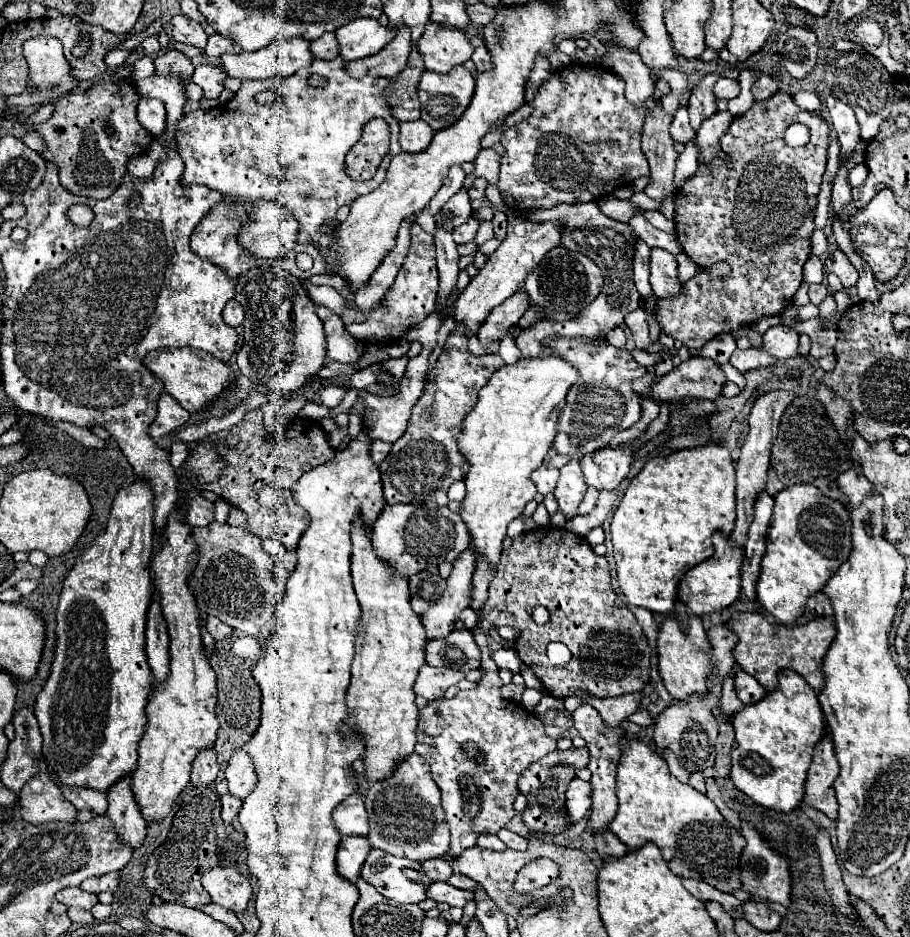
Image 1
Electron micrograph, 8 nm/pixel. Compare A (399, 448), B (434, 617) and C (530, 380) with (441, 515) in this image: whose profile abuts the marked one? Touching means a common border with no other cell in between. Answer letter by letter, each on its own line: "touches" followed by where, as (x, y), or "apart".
A: touches (405, 503)
B: touches (461, 554)
C: touches (466, 528)

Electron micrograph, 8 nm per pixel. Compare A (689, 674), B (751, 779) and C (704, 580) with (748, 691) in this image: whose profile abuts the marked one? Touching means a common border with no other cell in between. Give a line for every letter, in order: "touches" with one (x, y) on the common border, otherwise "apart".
A: apart
B: touches (757, 701)
C: apart

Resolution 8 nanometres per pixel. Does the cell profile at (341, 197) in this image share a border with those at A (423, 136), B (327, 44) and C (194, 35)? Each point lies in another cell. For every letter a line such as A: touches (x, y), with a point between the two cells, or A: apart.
A: touches (398, 137)
B: touches (325, 59)
C: apart

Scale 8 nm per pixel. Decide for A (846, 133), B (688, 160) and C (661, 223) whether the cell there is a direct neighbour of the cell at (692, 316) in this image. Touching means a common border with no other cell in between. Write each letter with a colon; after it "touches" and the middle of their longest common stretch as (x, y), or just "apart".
A: touches (828, 122)
B: touches (688, 178)
C: touches (675, 225)

